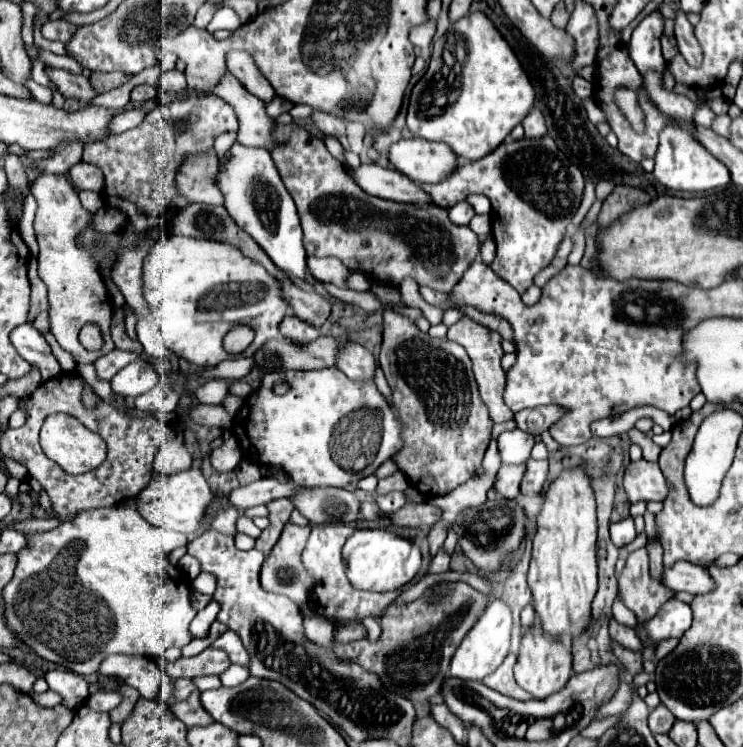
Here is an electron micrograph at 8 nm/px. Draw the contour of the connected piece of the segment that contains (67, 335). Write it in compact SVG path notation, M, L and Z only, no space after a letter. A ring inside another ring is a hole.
M39 173L39 177L33 183L33 197L37 201L37 215L35 215L35 231L39 241L39 277L43 279L48 290L49 323L51 333L55 335L61 349L71 353L73 361L77 365L93 363L97 357L107 355L115 349L115 343L111 339L111 315L113 315L113 303L107 293L107 287L103 283L103 277L97 269L97 263L93 257L77 245L77 233L87 227L89 213L81 205L77 191L69 183L67 175L63 173ZM93 321L99 323L103 335L107 335L103 349L97 353L87 351L77 335L83 323Z

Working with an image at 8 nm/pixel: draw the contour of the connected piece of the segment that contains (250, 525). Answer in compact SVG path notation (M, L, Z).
M239 517L239 521L237 521L237 531L239 533L245 533L245 535L249 535L249 537L253 537L253 539L257 539L259 537L259 527L255 527L255 523L251 521L251 519L247 519L247 517Z

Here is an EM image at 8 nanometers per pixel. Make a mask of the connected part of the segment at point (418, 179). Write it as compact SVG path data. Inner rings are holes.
M419 137L401 139L391 145L389 161L415 183L445 181L457 169L457 155L451 147Z

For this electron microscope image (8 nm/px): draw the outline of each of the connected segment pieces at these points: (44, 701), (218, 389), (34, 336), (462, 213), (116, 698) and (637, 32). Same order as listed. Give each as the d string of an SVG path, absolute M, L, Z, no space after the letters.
M31 691L29 693L31 695L31 699L37 703L37 705L41 705L41 707L57 707L61 701L63 701L63 697L59 695L59 693L55 693L55 691L45 691L45 693L35 693L35 691Z
M223 379L207 381L205 385L201 385L193 391L193 395L197 397L199 403L209 403L209 405L221 405L227 393L229 393L229 387Z
M19 325L11 331L11 343L15 345L17 353L35 365L43 377L43 381L49 381L61 373L59 361L53 357L49 343L43 339L43 335L33 325Z
M461 201L449 209L449 217L455 225L469 225L473 215L475 215L475 209L467 201Z
M111 689L111 691L99 691L95 695L89 697L89 707L95 711L111 711L121 703L123 695L119 693L119 689Z
M655 9L633 29L629 55L641 73L649 69L665 71L667 67L661 55L661 45L659 45L659 39L663 35L663 25L665 25L665 19L661 11Z

